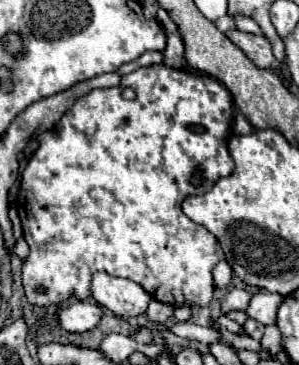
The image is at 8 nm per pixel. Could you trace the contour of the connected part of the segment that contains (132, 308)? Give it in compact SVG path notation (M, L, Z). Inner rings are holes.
M99 272L91 280L93 298L119 318L135 318L145 314L151 296L135 282L127 278L107 276Z

